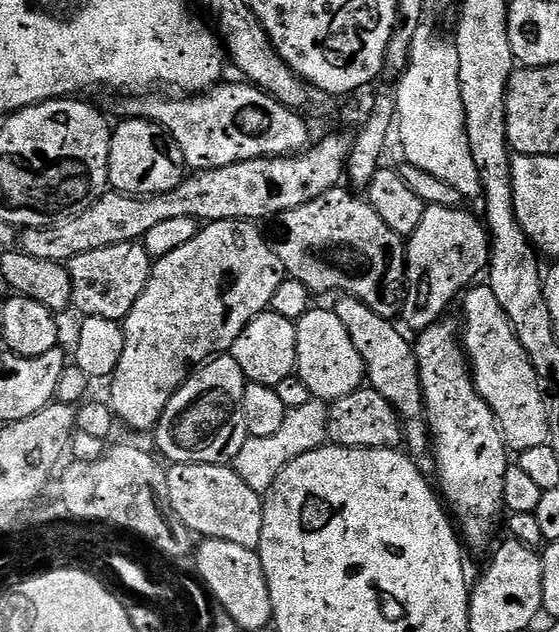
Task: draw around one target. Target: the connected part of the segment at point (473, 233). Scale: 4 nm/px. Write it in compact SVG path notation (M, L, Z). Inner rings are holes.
M428 206L423 213L423 220L421 221L421 225L417 225L417 229L410 237L406 240L407 244L407 299L403 303L403 313L401 316L402 322L407 322L409 326L412 327L415 333L420 331L424 331L427 327L432 327L434 323L440 322L444 318L443 315L447 310L451 307L451 302L458 300L460 296L464 294L476 282L475 279L479 274L486 272L489 267L489 260L491 258L491 240L487 234L487 229L482 218L479 219L475 215L470 215L469 212L463 211L464 208L462 206L457 207L439 207L439 206Z

